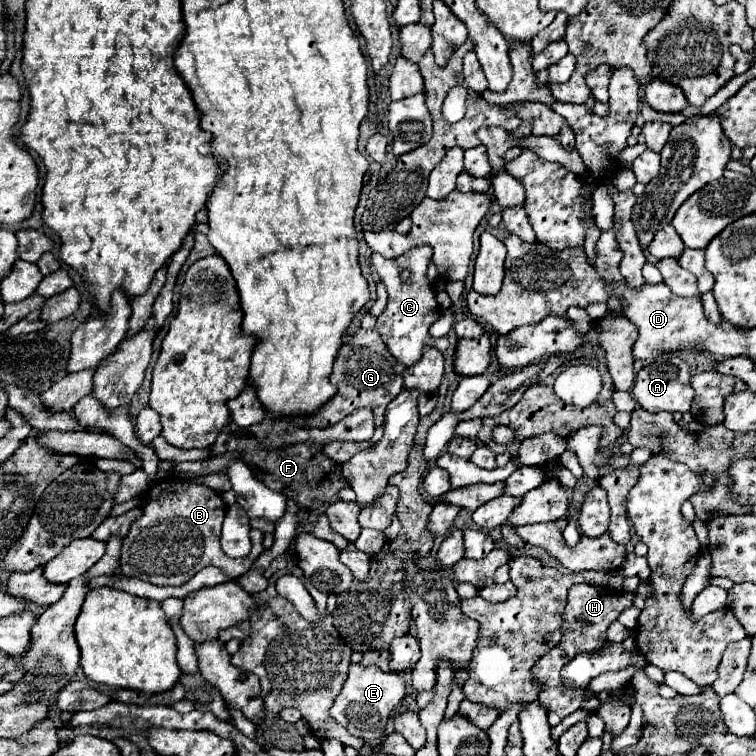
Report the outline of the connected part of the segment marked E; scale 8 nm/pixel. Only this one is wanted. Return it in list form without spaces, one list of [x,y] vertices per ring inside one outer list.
[[[350,665],[348,679],[342,691],[338,693],[330,713],[336,719],[336,723],[346,727],[350,735],[362,737],[366,743],[372,743],[384,735],[390,713],[402,701],[404,695],[406,695],[406,685],[398,673],[386,673],[380,667]]]

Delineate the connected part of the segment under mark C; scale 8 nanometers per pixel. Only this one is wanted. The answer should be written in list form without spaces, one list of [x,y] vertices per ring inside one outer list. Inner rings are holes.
[[[428,245],[414,247],[414,249],[406,251],[404,255],[396,257],[396,259],[386,259],[386,257],[376,255],[376,253],[372,255],[372,265],[378,271],[380,281],[386,285],[386,291],[388,291],[388,305],[382,311],[382,315],[378,317],[376,331],[380,333],[382,341],[388,347],[388,351],[406,367],[420,361],[422,349],[426,345],[436,347],[440,353],[444,353],[450,345],[448,337],[432,339],[430,333],[428,333],[430,325],[434,321],[438,321],[440,315],[442,315],[442,309],[438,307],[438,303],[434,299],[436,293],[434,293],[432,285],[426,281],[426,267],[428,267],[430,259],[432,259],[432,249],[428,249]],[[402,269],[410,269],[410,273],[412,273],[412,279],[408,283],[400,283],[400,279],[398,279],[398,273]]]

